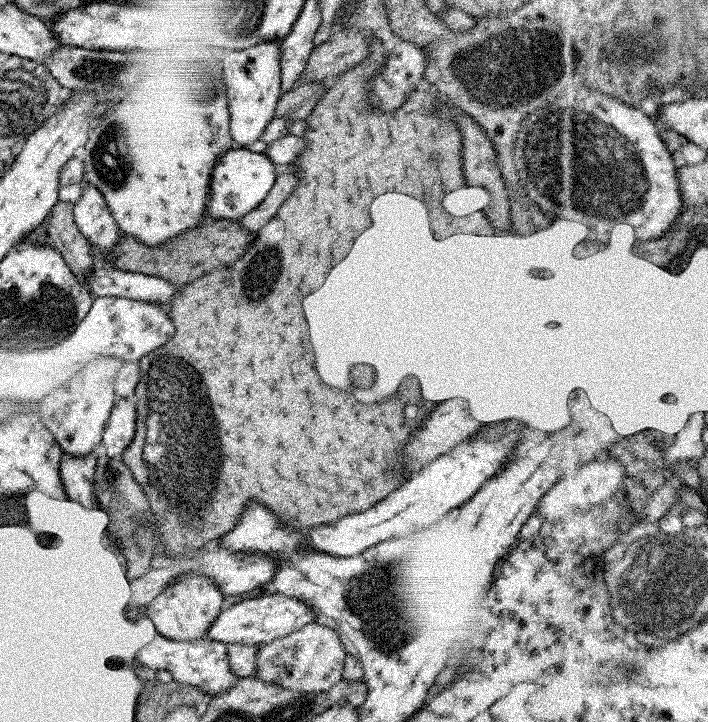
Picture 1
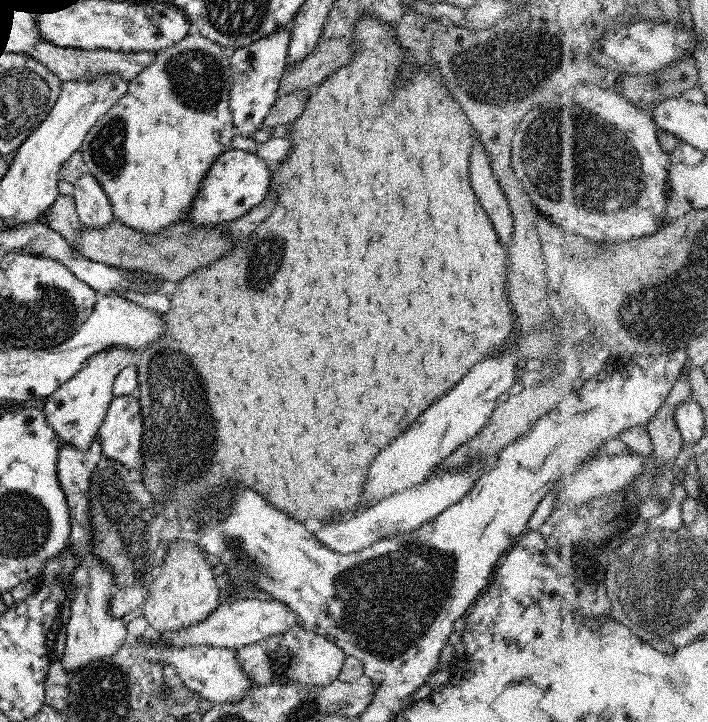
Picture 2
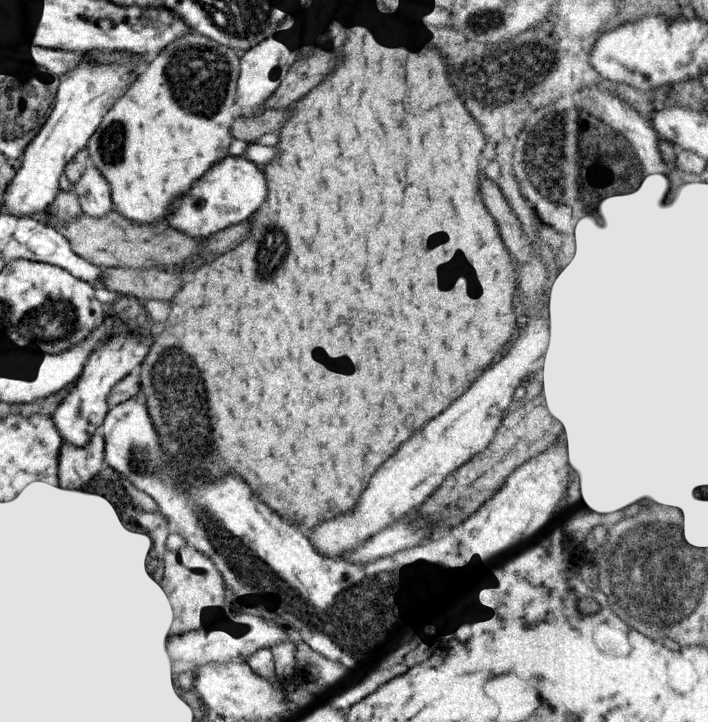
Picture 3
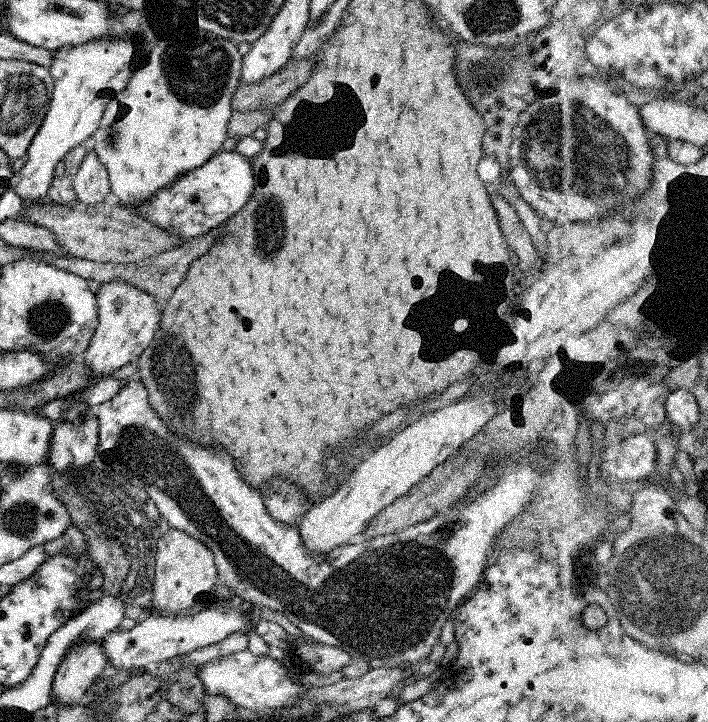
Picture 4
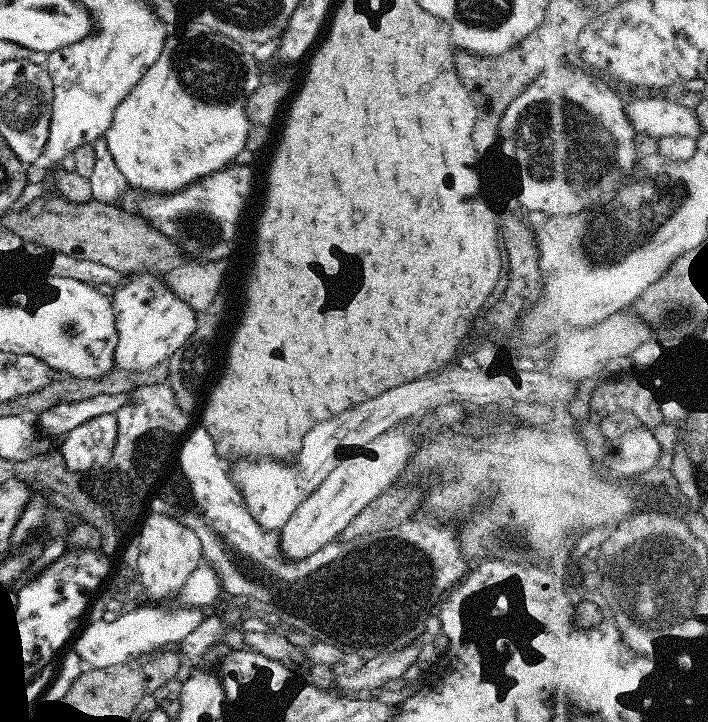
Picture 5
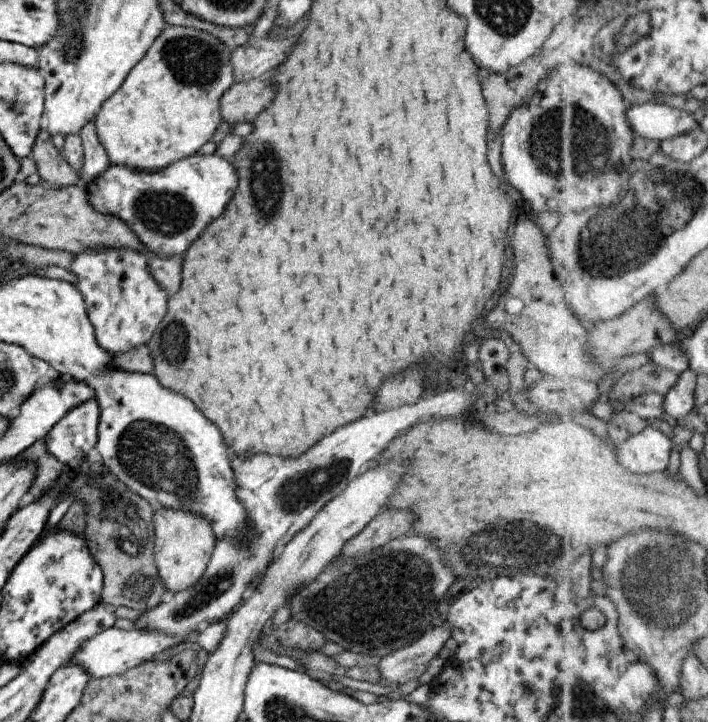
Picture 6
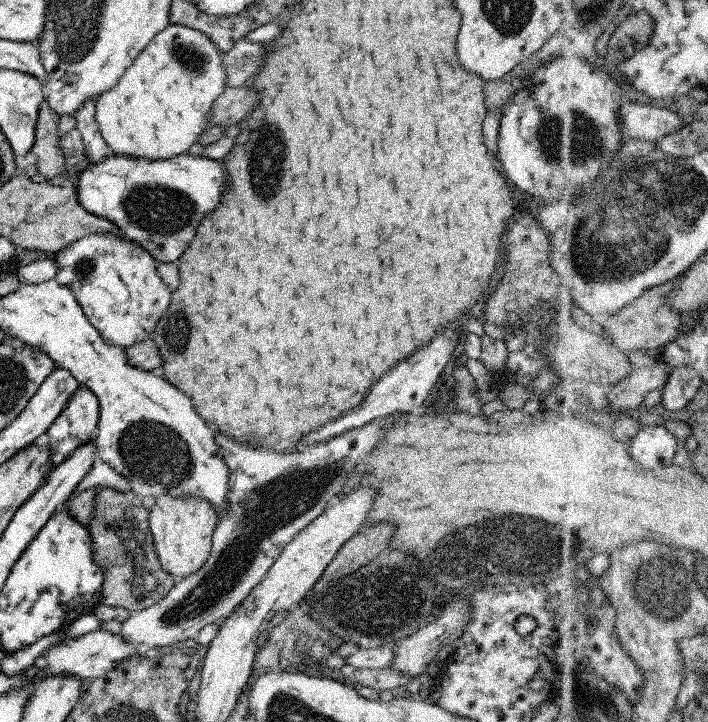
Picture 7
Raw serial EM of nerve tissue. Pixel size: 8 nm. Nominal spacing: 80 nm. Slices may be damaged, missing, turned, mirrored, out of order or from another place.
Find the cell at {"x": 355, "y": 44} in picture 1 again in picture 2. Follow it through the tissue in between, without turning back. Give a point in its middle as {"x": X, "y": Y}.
{"x": 328, "y": 57}

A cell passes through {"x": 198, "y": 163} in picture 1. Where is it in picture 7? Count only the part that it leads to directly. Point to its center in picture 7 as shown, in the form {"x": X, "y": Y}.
{"x": 158, "y": 109}

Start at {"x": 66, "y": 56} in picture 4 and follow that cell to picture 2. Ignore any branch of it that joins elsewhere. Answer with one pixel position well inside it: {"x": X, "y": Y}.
{"x": 30, "y": 189}

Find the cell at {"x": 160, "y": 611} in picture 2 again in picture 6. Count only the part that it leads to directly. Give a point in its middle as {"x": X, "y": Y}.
{"x": 184, "y": 542}

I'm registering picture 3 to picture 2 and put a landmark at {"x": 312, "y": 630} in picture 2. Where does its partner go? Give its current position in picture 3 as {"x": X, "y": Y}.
{"x": 323, "y": 648}

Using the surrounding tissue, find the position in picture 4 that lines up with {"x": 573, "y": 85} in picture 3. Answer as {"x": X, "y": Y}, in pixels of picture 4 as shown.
{"x": 569, "y": 79}

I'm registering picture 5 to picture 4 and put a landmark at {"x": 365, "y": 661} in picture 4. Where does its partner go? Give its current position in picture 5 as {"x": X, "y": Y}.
{"x": 353, "y": 656}

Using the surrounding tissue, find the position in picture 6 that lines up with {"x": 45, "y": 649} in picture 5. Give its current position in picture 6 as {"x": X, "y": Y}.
{"x": 29, "y": 642}

